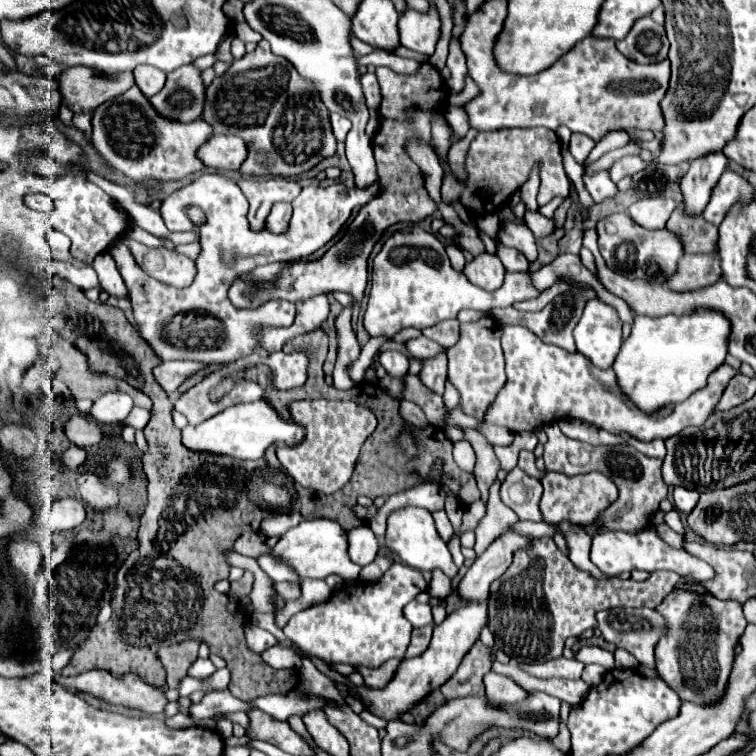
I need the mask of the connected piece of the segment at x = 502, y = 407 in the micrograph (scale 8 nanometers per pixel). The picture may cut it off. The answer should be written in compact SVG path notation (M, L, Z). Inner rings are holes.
M502 327L502 351L508 379L498 397L488 407L484 423L506 427L512 433L536 431L538 427L558 419L580 419L614 435L628 433L640 441L652 441L658 437L668 439L680 433L684 427L704 423L724 393L728 381L738 373L724 363L712 371L708 385L692 393L684 403L676 403L676 407L664 407L664 411L658 411L656 415L640 415L640 411L636 411L636 407L632 407L632 403L628 403L628 399L616 391L612 369L598 369L580 353L568 353L560 347L546 345L526 327Z

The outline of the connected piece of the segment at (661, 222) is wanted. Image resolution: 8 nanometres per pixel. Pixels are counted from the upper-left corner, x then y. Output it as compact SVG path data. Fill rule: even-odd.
M642 199L636 201L628 213L644 229L664 229L676 203L672 199Z

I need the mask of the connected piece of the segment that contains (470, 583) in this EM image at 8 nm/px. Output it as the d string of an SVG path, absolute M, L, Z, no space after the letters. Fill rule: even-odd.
M512 531L496 539L482 555L476 557L476 561L468 567L468 571L460 579L456 587L460 599L466 603L484 601L488 597L488 587L492 579L500 577L512 563L512 553L520 547L528 547L530 541L532 541L530 537L522 537Z

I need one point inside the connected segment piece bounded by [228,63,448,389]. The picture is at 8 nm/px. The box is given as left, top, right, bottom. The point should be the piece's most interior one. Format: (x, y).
(344, 267)

